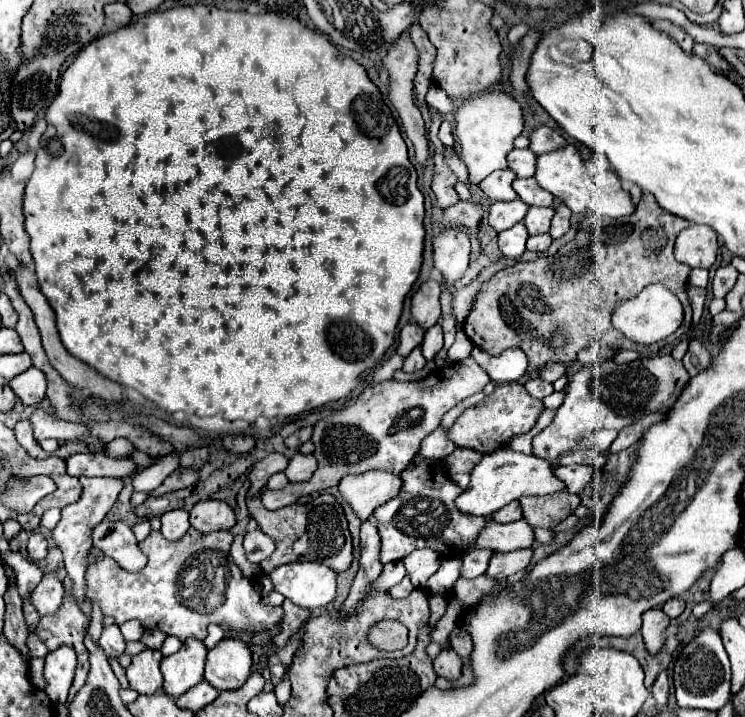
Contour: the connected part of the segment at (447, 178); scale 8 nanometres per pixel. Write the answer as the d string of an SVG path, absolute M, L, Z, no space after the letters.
M428 106L433 122L432 127L428 129L428 137L430 137L430 141L432 141L432 145L434 145L434 155L432 155L432 159L434 159L434 179L432 179L432 191L434 191L434 195L436 195L436 199L438 199L438 205L440 205L440 209L446 209L446 207L450 207L450 205L454 205L460 197L458 197L458 193L456 193L456 189L454 189L454 183L458 181L456 179L456 175L446 167L446 163L442 161L442 153L447 146L442 145L442 141L438 139L438 127L440 127L440 115L436 109Z

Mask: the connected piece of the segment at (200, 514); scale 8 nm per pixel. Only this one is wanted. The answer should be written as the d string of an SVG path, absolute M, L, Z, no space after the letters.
M216 499L198 501L190 511L190 523L196 531L212 533L212 531L230 531L236 525L234 509Z

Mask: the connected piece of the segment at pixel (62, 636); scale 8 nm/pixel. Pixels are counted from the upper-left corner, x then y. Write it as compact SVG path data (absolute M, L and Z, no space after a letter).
M64 597L62 611L52 617L42 617L36 627L36 635L40 637L49 652L60 645L68 645L78 655L78 667L76 667L74 683L70 687L70 697L76 695L78 689L85 684L90 669L88 649L82 643L88 623L90 619L76 607L74 599Z

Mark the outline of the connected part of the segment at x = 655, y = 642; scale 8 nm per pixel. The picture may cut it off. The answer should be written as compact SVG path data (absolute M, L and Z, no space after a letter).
M648 609L644 615L642 615L642 637L644 637L644 643L648 647L648 651L654 655L654 651L658 651L658 647L662 647L664 643L664 631L668 627L670 619L668 615L662 611L662 609Z

